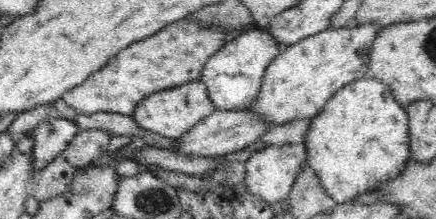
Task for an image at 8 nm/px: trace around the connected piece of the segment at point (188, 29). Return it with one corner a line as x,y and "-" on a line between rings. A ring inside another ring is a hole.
181,19
141,41
131,43
110,58
99,71
92,73
81,85
67,90
61,98
80,114
111,112
131,115
137,103
145,99
145,95
199,80
203,65
225,44
223,28
199,27
189,19

